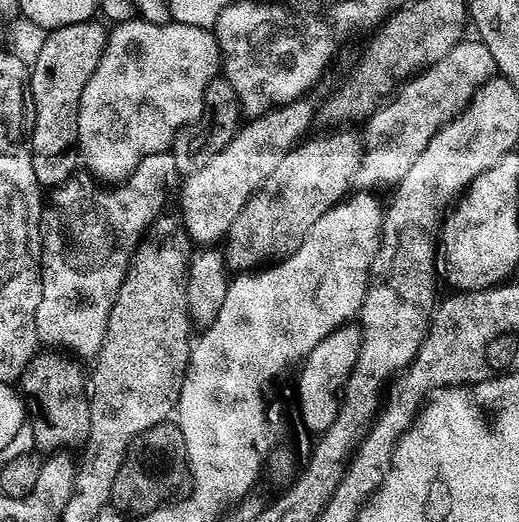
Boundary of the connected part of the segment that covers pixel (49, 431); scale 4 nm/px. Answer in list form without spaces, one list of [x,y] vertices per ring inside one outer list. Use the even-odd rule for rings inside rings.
[[[43,353],[33,355],[32,359],[28,363],[27,369],[18,380],[19,390],[22,392],[23,398],[26,400],[26,415],[30,420],[30,431],[32,427],[32,439],[34,442],[36,442],[37,449],[40,451],[46,451],[45,453],[63,452],[65,449],[70,449],[68,447],[79,448],[82,444],[84,444],[84,442],[86,442],[88,439],[88,434],[90,433],[90,409],[88,408],[88,393],[86,390],[86,371],[83,371],[82,368],[78,367],[74,363],[76,362],[75,360],[69,359],[67,356],[58,353],[44,354],[48,355],[43,355]]]

